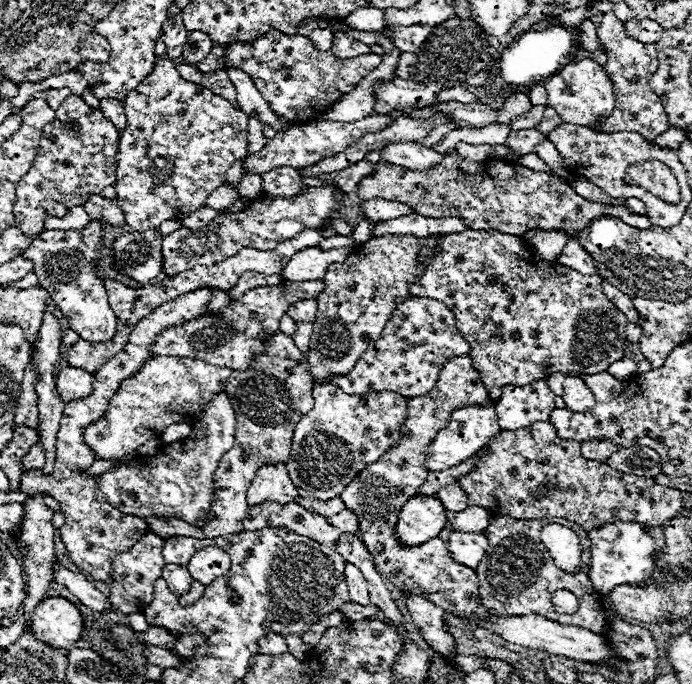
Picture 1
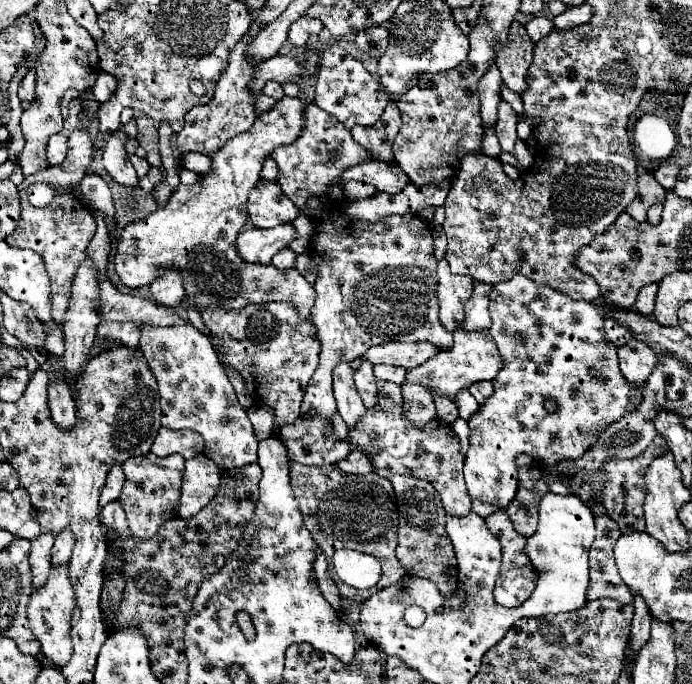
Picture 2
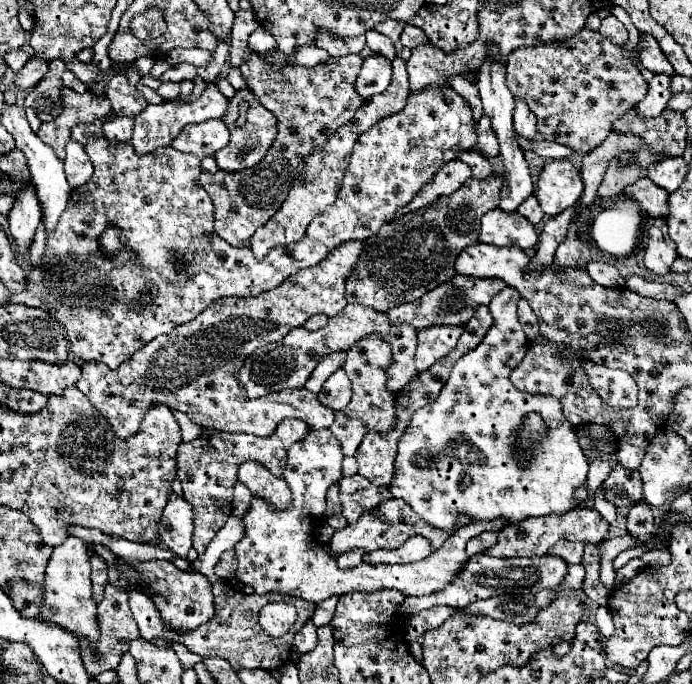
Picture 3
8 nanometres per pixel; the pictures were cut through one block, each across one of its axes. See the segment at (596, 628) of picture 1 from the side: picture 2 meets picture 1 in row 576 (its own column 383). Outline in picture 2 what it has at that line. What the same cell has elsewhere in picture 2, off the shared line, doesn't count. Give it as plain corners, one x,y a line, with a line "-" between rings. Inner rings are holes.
290,462
290,484
294,488
296,500
304,514
306,528
314,534
326,560
340,548
350,548
356,552
372,554
382,564
382,578
376,584
378,590
392,586
406,572
402,572
400,562
394,554
396,550
396,530
398,530
398,510
394,488
390,480
370,474
346,474
336,466
302,466

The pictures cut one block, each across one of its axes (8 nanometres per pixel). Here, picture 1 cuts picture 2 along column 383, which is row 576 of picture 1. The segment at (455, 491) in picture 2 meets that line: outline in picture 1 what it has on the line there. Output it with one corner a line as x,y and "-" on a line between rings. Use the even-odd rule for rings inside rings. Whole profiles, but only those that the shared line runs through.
468,354
454,356
444,364
438,376
438,384
426,396
408,398
408,418
402,426
400,444
390,448
380,462
366,464
366,468
340,494
346,508
350,508
350,512
356,512
358,516
360,520
358,532
368,552
372,554
378,570
382,574
402,574
402,578
406,578
404,584
408,586
398,588
424,594
428,600
432,600
448,614
454,614
458,618
472,618
476,614
478,608
476,572
454,562
446,548
446,542
440,540
438,536
434,540
428,540
426,544
406,548
406,544
402,544
396,538
396,524
404,502
418,494
418,488
428,478
430,470
426,468
426,458
428,446
432,444
434,436
438,434
440,428
444,428
450,422
450,414
454,412
454,408
466,408
470,404
490,404
490,396
484,388
478,370
472,368
472,358

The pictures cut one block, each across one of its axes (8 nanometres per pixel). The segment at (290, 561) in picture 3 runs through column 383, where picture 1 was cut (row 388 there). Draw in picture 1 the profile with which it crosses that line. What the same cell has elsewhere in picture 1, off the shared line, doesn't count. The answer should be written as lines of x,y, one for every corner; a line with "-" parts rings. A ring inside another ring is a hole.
566,376
562,398
566,402
566,408
570,408
572,412
590,412
590,408
594,408
596,404
594,394
578,376

